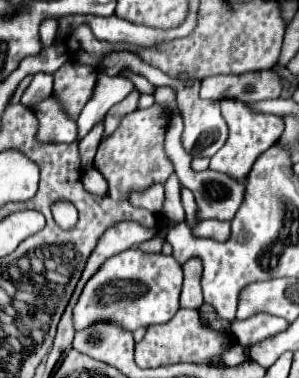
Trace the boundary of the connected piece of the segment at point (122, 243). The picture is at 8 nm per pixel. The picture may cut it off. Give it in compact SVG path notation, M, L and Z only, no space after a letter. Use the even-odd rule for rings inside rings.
M167 221L167 223L169 223L167 227L161 227L157 231L155 229L145 229L139 223L117 223L111 229L107 229L105 235L99 239L95 251L91 253L73 295L77 295L77 299L79 299L79 293L83 291L83 285L87 283L87 279L91 279L91 275L95 275L99 271L99 265L103 265L103 261L107 261L109 257L113 257L113 255L117 255L117 253L121 253L125 249L131 249L131 247L135 247L141 241L147 241L151 237L157 237L157 235L165 237L167 229L175 225L173 221Z

